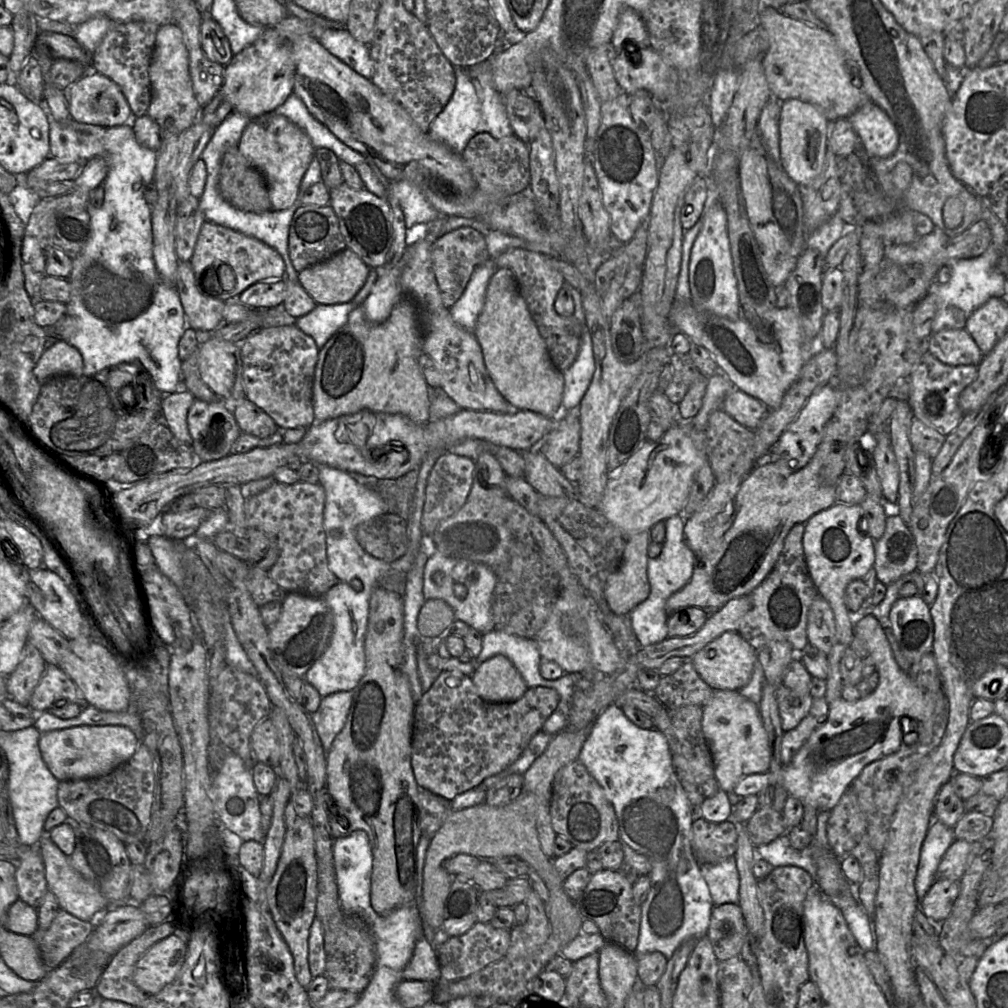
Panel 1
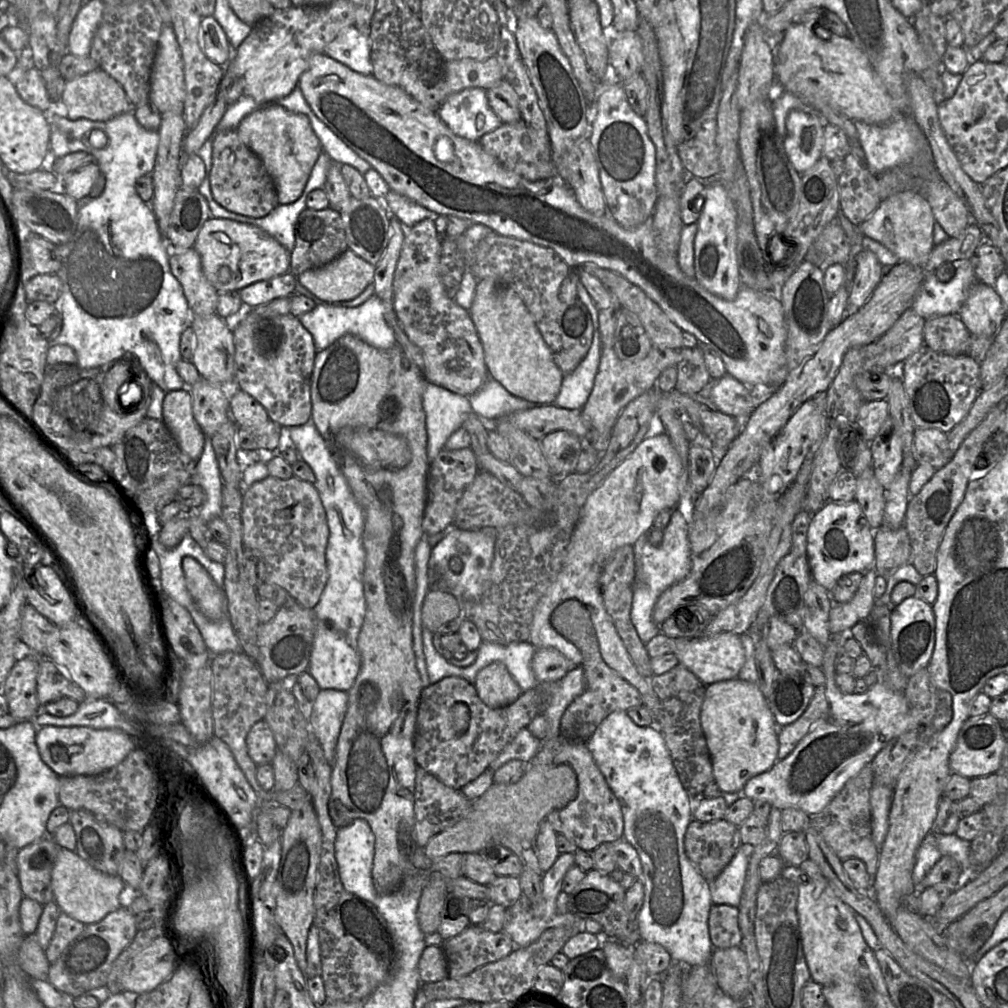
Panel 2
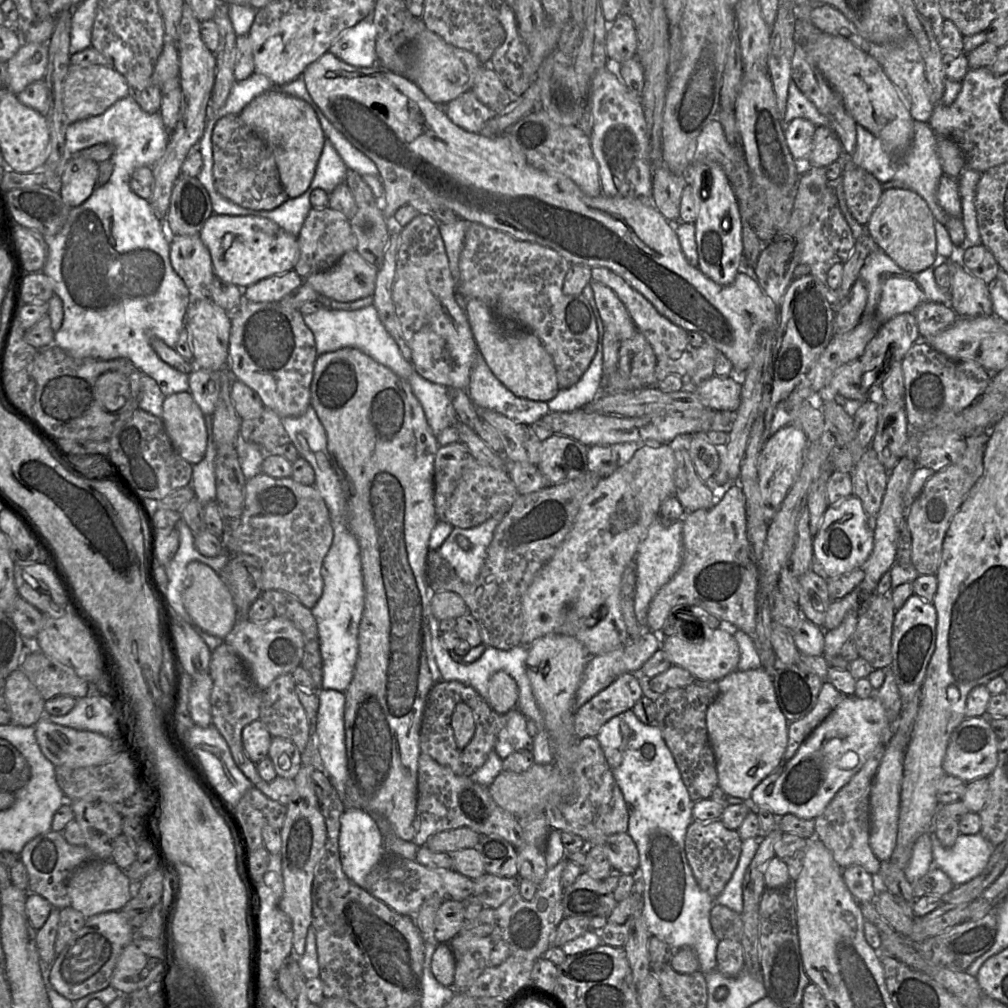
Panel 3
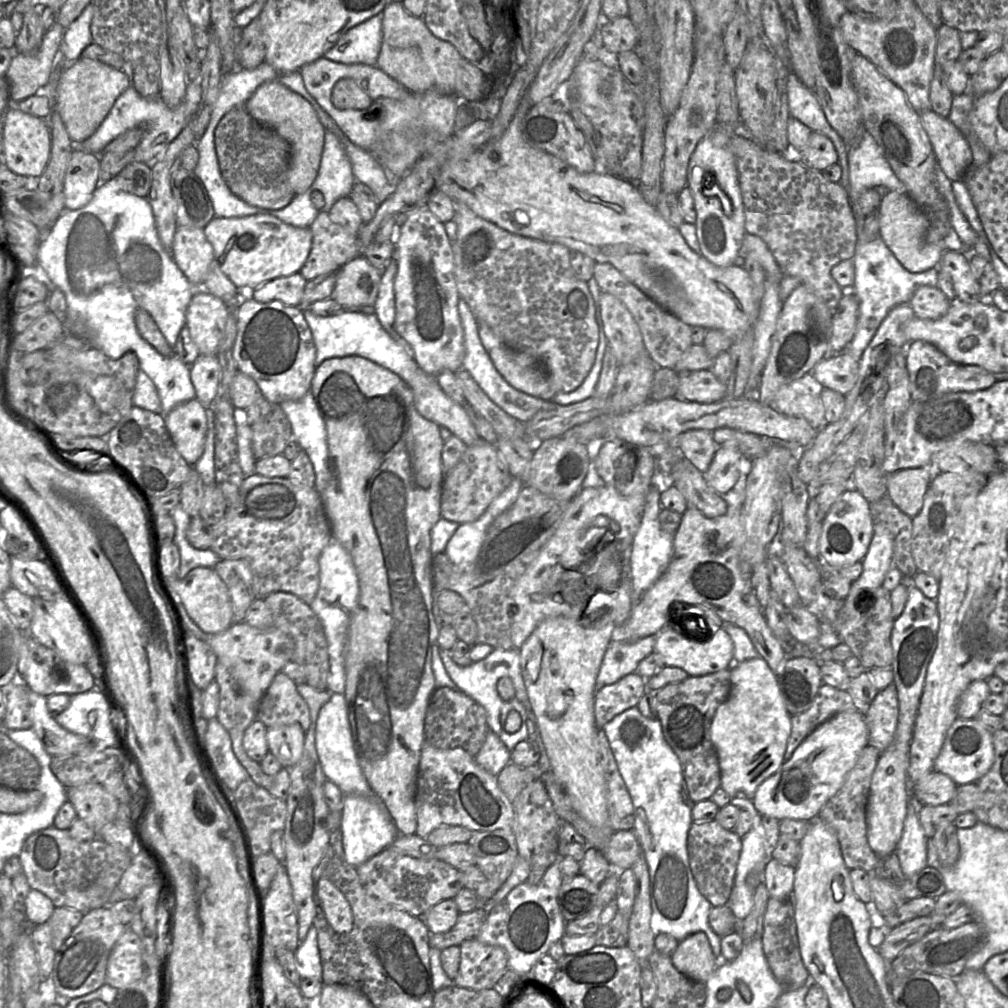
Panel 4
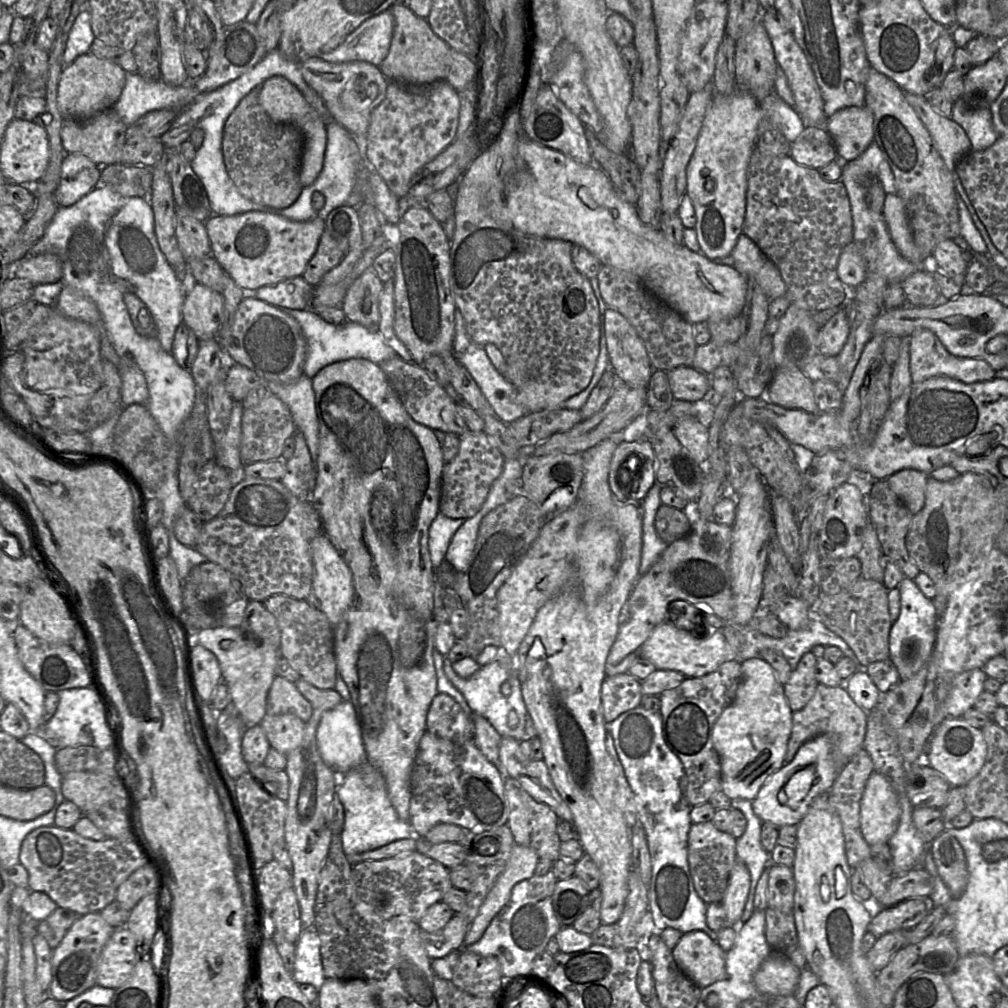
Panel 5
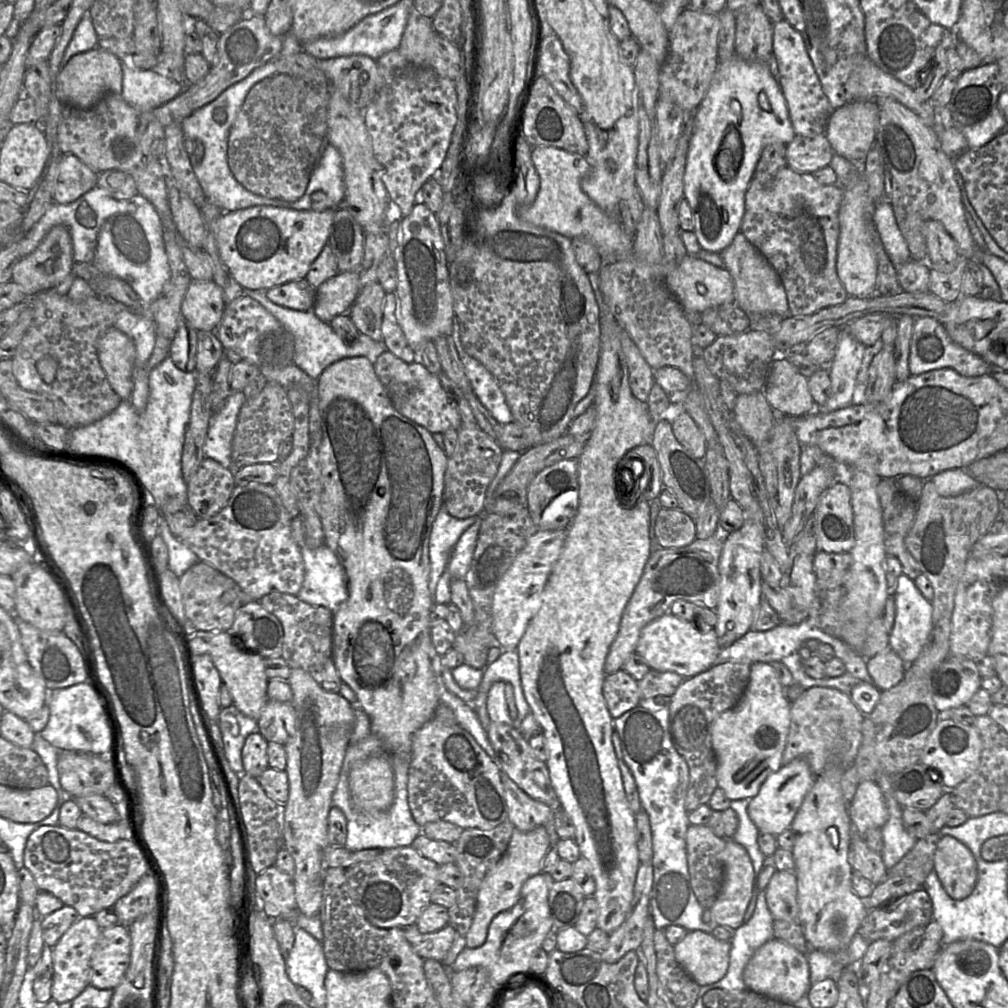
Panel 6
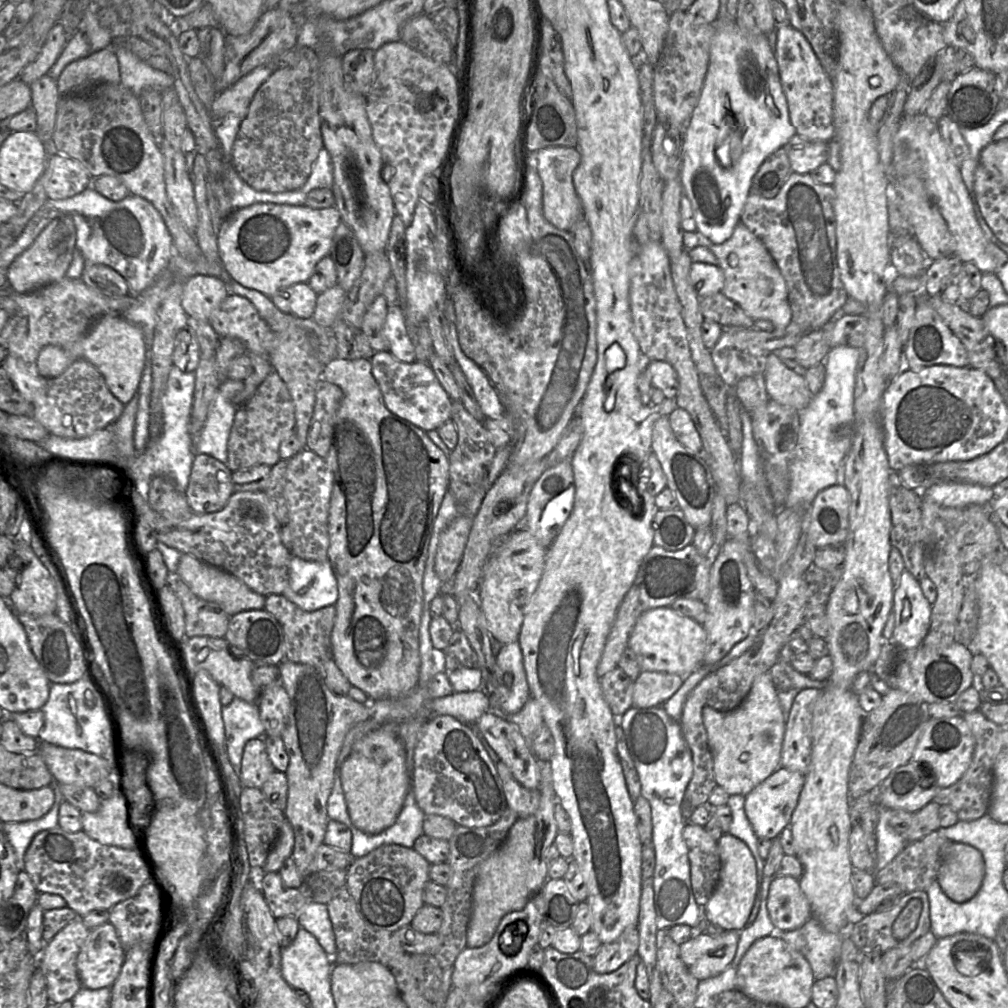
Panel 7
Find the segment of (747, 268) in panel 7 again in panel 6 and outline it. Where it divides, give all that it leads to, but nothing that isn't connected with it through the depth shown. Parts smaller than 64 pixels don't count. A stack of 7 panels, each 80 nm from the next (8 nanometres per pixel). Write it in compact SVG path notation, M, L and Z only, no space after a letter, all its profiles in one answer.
M739 231L729 246L719 253L734 282L734 302L748 316L774 313L781 316L789 314L784 285L768 260Z

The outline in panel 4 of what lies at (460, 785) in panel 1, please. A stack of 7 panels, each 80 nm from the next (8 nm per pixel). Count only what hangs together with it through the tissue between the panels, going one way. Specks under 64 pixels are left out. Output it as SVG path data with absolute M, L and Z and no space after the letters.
M436 687L425 716L425 743L439 749L464 748L476 757L489 732L485 709L470 696L448 687Z

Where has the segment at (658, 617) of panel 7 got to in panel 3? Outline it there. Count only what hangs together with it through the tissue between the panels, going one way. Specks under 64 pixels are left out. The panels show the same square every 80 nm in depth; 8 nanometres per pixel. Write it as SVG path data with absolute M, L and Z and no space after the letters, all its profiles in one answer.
M721 628L700 639L684 640L677 636L661 636L661 632L658 635L661 638L660 649L665 652L672 665L684 668L695 679L719 681L737 670L740 657L737 641L732 633Z

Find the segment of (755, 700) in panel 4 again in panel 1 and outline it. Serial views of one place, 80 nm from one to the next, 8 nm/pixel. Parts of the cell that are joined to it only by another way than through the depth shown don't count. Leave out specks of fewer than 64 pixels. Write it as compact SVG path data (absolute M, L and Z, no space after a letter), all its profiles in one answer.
M715 689L710 701L702 707L701 726L720 790L733 792L744 777L769 770L771 753L759 707L739 691Z

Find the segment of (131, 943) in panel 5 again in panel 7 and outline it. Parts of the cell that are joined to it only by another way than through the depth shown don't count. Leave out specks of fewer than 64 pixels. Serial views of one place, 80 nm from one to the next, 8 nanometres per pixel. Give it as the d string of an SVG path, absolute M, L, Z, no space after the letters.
M110 922L90 929L76 960L82 987L111 988L121 972L125 956L126 951Z

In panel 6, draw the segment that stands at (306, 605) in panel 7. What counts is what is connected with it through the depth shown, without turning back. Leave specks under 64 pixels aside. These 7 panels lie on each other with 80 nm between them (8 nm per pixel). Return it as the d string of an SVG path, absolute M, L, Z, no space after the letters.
M326 545L317 548L301 547L305 576L303 585L296 597L313 606L323 606L335 613L348 598L347 578L337 556Z

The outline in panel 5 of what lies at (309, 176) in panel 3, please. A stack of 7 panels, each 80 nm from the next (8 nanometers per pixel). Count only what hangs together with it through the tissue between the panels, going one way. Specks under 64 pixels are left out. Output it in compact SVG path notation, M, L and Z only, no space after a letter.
M273 76L260 85L259 102L272 120L293 124L301 130L304 144L300 168L300 182L303 188L311 185L319 176L324 164L327 144L326 123L306 102L297 87L283 76Z

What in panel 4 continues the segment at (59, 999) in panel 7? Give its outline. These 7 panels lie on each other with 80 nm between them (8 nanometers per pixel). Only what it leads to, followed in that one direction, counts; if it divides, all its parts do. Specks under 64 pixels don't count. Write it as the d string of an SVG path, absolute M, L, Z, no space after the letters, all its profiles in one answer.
M109 906L93 909L83 914L84 916L80 923L72 930L62 947L56 951L53 968L50 974L56 993L67 999L74 999L87 995L105 984L109 955L118 939L128 929L128 926L122 924L113 915Z

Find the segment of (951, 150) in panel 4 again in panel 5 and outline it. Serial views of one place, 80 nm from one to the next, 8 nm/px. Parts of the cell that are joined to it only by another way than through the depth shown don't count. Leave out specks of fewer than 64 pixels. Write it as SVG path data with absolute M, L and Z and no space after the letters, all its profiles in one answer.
M904 92L904 96L928 130L933 145L946 167L950 171L955 171L960 158L972 150L964 129L951 117L945 117L935 111L927 96L910 92Z

